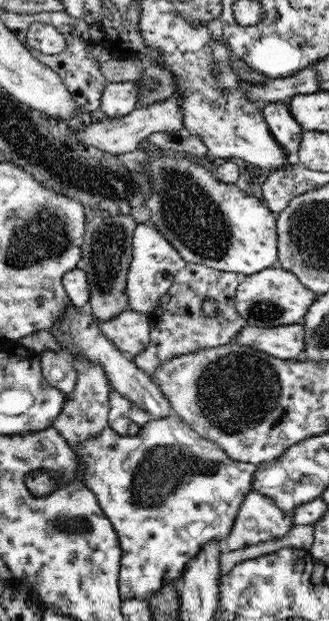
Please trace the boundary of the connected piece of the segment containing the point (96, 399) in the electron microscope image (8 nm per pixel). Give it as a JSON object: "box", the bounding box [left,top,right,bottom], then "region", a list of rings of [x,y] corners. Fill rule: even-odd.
{"box":[53,352,114,447],"region":[[[66,352],[66,358],[74,364],[77,371],[77,382],[72,394],[65,400],[62,412],[55,418],[53,427],[56,428],[70,447],[96,437],[102,429],[108,427],[108,413],[110,411],[110,393],[114,387],[110,386],[109,375],[105,373],[104,365],[101,362],[89,361],[84,354]]]}

